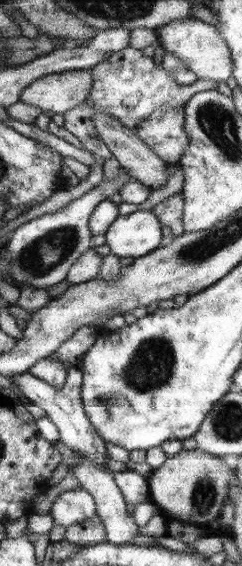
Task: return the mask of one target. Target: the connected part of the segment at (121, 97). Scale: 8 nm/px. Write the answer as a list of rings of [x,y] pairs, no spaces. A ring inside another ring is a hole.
[[[129,45],[123,50],[114,52],[103,62],[90,69],[94,75],[94,86],[86,99],[90,104],[95,103],[101,111],[119,122],[127,129],[135,132],[139,123],[155,113],[157,109],[165,107],[181,107],[197,93],[205,90],[217,90],[216,80],[206,78],[197,79],[193,84],[179,84],[163,67],[157,64],[153,57],[145,56],[143,51]]]

